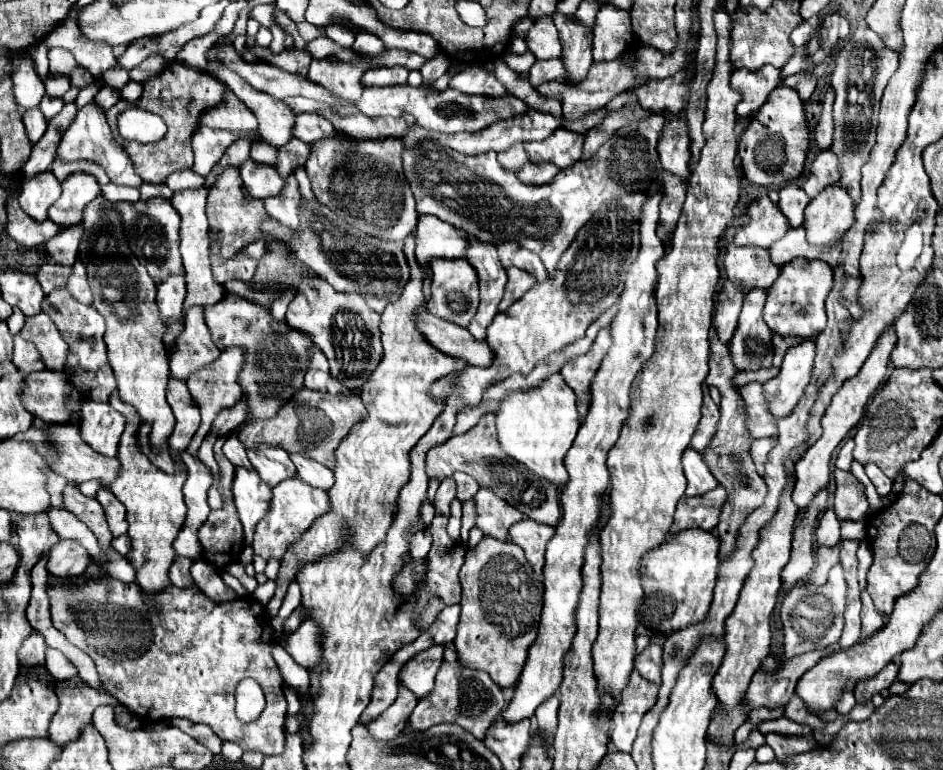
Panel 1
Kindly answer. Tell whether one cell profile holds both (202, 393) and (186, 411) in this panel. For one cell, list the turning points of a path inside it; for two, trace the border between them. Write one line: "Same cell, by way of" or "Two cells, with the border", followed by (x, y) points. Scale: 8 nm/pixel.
Two cells, with the border (169, 448), (184, 451), (189, 446), (201, 422), (199, 406), (196, 406), (193, 397), (191, 397), (186, 382)

